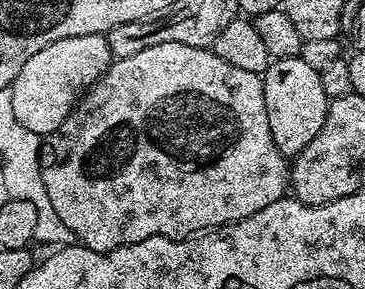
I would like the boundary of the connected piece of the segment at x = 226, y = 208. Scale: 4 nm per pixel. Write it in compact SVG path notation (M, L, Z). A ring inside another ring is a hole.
M158 43L129 57L115 58L102 76L89 87L88 92L76 102L71 115L43 138L40 146L40 174L46 195L50 195L50 204L54 211L58 211L58 219L70 227L73 238L79 244L99 253L109 253L130 243L142 243L142 239L151 237L187 239L219 229L221 225L233 225L236 221L262 211L262 207L270 207L270 203L281 201L290 189L290 161L282 151L278 151L270 131L263 76L254 71L242 71L242 67L226 63L226 59L218 59L211 48L199 49L186 43Z

